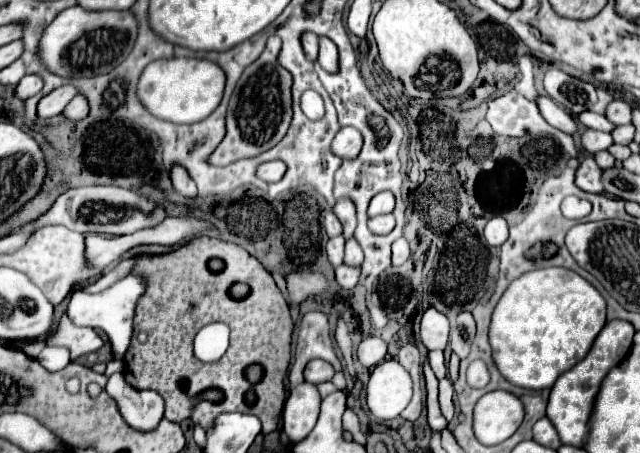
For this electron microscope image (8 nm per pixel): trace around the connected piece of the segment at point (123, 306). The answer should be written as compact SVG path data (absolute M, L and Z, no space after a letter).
M126 275L124 279L116 281L110 289L102 291L102 293L96 293L96 295L90 295L82 289L76 289L70 297L70 303L68 303L68 317L74 325L78 327L102 327L102 331L106 331L110 343L112 343L112 351L114 351L114 357L116 359L122 359L122 355L126 353L128 349L128 343L130 343L130 337L132 337L132 317L134 317L134 307L136 307L136 301L138 297L144 293L144 281L136 275Z

